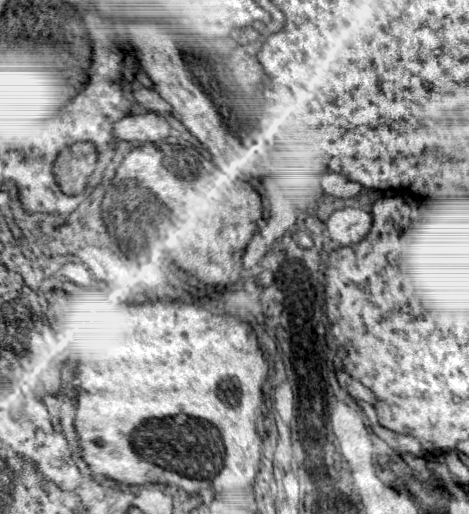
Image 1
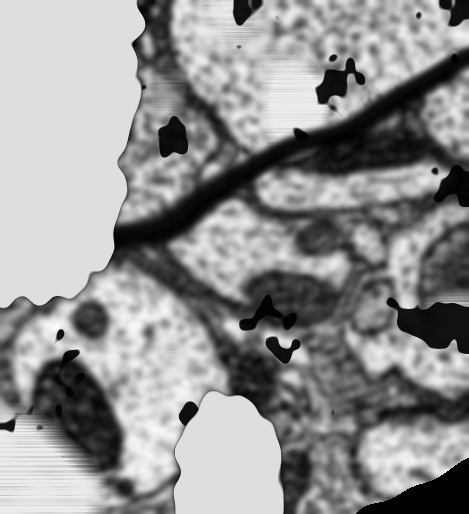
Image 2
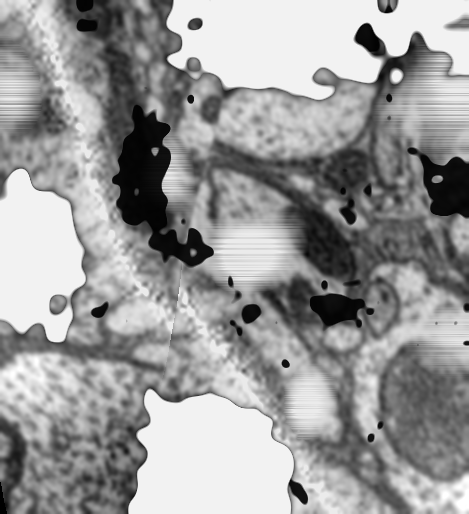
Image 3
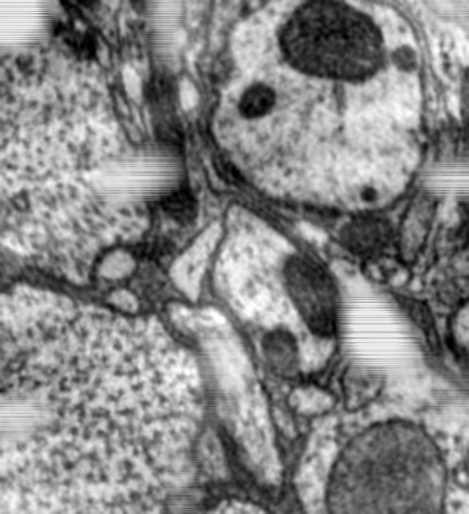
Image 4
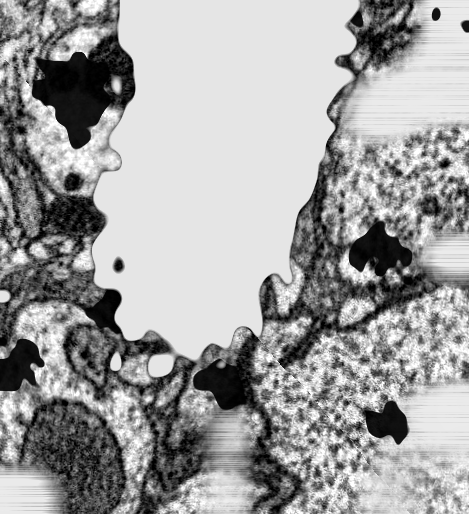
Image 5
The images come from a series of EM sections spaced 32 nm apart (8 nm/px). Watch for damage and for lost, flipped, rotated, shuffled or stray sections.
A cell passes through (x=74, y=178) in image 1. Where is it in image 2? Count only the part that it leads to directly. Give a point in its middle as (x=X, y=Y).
(x=373, y=310)

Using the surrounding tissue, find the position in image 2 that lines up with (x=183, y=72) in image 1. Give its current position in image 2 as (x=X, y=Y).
(x=403, y=170)

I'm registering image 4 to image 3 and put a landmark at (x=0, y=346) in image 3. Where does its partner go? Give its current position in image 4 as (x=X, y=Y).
(x=0, y=272)

